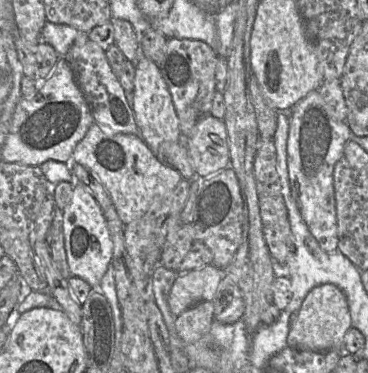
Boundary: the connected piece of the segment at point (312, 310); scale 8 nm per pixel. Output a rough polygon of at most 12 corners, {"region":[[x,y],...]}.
{"region":[[334,284],[311,289],[287,346],[341,350],[351,317]]}

